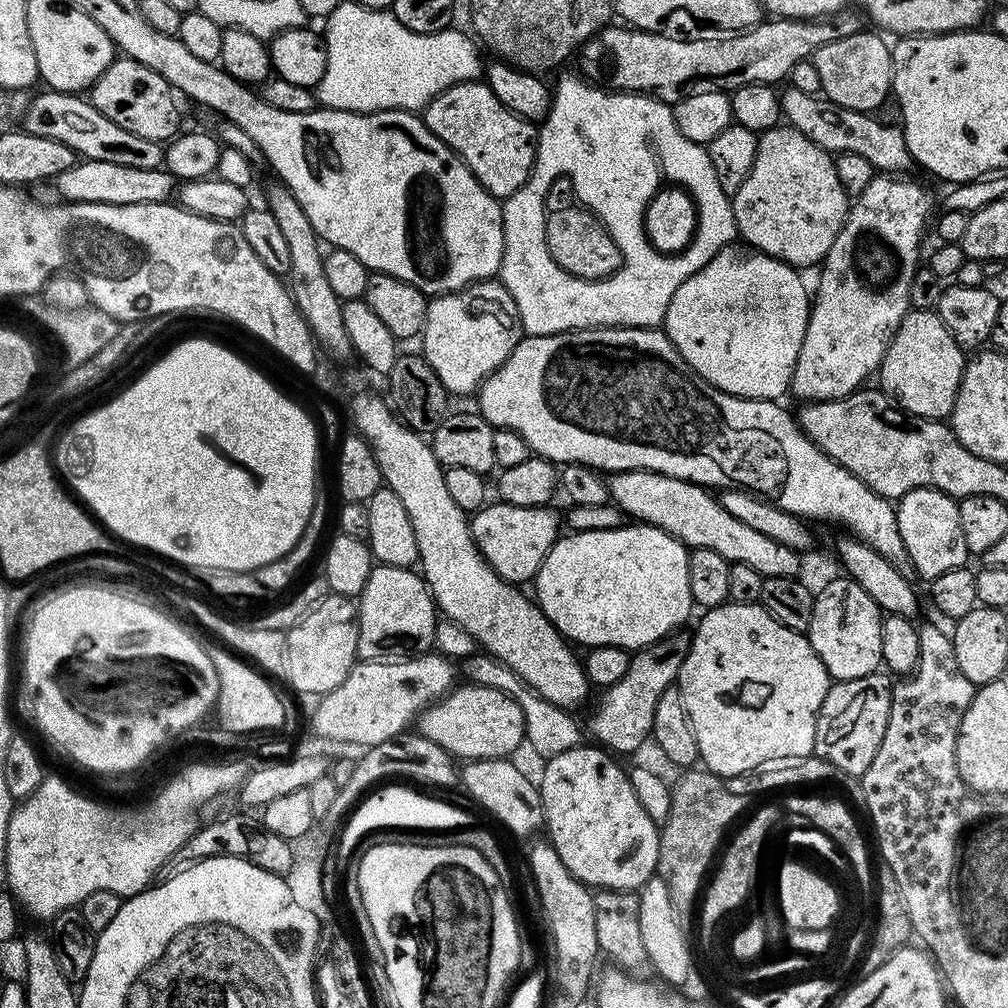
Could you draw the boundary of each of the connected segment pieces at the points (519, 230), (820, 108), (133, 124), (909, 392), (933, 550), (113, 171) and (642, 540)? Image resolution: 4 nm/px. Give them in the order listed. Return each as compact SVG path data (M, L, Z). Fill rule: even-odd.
M574 74L564 75L559 80L556 88L554 86L550 98L548 115L541 121L539 130L537 131L536 161L532 167L532 173L528 175L528 181L513 196L507 197L503 201L504 261L500 264L498 276L504 288L510 294L510 298L514 298L516 309L520 315L521 329L530 336L553 336L559 332L574 332L581 328L656 328L664 323L664 315L670 306L670 298L674 298L674 290L678 290L678 286L682 286L682 282L686 282L686 278L690 278L695 272L702 270L702 266L706 266L706 262L710 262L710 258L714 258L714 254L718 254L723 248L729 247L737 239L738 233L736 231L736 223L734 222L734 214L732 213L732 202L729 193L722 190L722 186L714 174L714 166L708 157L707 147L702 144L690 142L680 133L672 117L672 110L669 105L665 104L662 100L656 99L655 96L634 92L617 92L600 86L593 86L581 75ZM563 176L568 176L569 182L572 183L571 195L575 200L585 200L582 206L586 206L586 210L594 218L596 225L603 225L603 230L607 233L610 247L616 248L616 252L618 252L618 266L614 270L610 270L608 274L604 274L604 276L588 276L586 274L582 274L581 276L569 275L564 265L557 263L556 258L550 252L550 240L548 240L550 206L546 206L546 202L550 199L551 192L548 191L555 186L556 180L562 179ZM665 185L679 186L685 189L696 204L696 232L684 249L680 252L673 252L672 255L659 252L650 243L647 234L644 232L644 214L648 203L655 198L656 193L664 188Z
M791 86L785 89L785 92L779 93L783 119L791 127L806 134L810 142L814 142L825 152L858 154L861 158L866 158L866 162L873 164L880 174L904 174L907 173L904 171L908 167L913 167L914 161L906 146L903 127L887 128L882 121L875 120L877 118L875 115L843 108L820 94L803 93L802 90Z
M113 60L112 65L92 85L90 99L98 111L110 118L110 122L118 122L122 130L130 130L130 134L138 134L138 138L168 142L181 131L180 108L176 105L177 97L173 89L161 76L154 74L154 70L133 60Z
M910 310L902 318L880 361L879 387L905 412L927 420L943 421L951 417L965 363L965 349L957 346L935 311Z
M915 488L899 497L895 505L898 530L902 530L902 542L916 568L916 576L930 582L946 570L963 568L969 563L970 553L966 538L962 538L962 526L958 522L958 503L936 488Z
M81 159L73 168L54 178L56 192L64 202L102 202L103 204L162 204L173 199L178 181L163 167L142 170L138 166L118 166L118 162Z
M629 522L623 528L615 528L614 530L594 530L593 532L564 534L557 539L556 544L542 562L540 573L536 575L534 581L534 587L536 587L534 599L544 612L544 617L560 631L565 640L573 645L588 644L587 647L589 649L594 649L612 644L615 648L639 650L645 648L647 644L658 643L673 630L684 626L684 623L688 620L688 615L692 612L692 608L694 609L692 591L690 590L690 574L688 573L688 554L689 549L685 545L674 539L668 532L663 532L661 528L655 528L652 524Z

